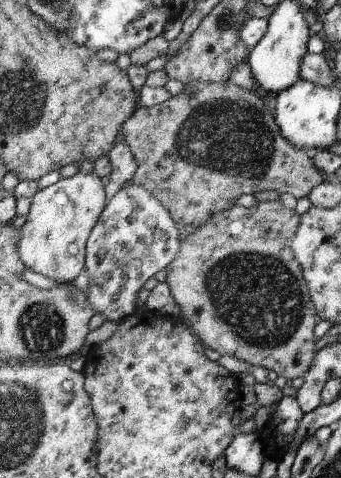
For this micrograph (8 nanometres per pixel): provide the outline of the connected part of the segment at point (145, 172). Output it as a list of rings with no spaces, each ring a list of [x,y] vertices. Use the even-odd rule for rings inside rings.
[[[192,82],[184,91],[152,107],[137,107],[121,126],[120,137],[128,145],[137,161],[131,182],[145,187],[164,205],[176,222],[180,234],[185,236],[204,225],[213,213],[229,209],[242,194],[275,190],[288,192],[295,198],[308,196],[316,186],[324,183],[320,171],[305,150],[297,149],[281,136],[274,114],[265,108],[245,87],[227,83]]]

